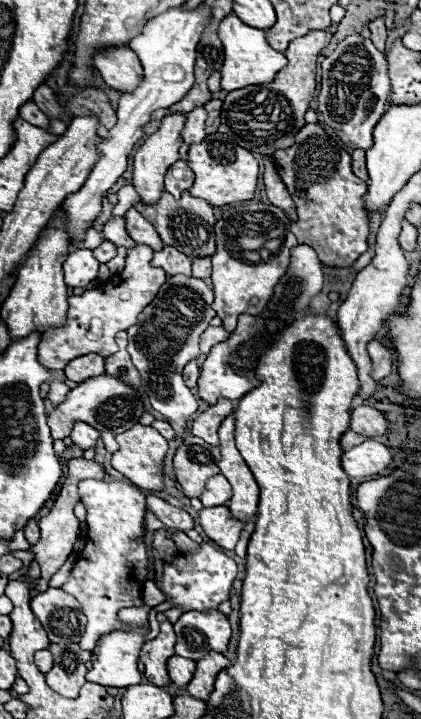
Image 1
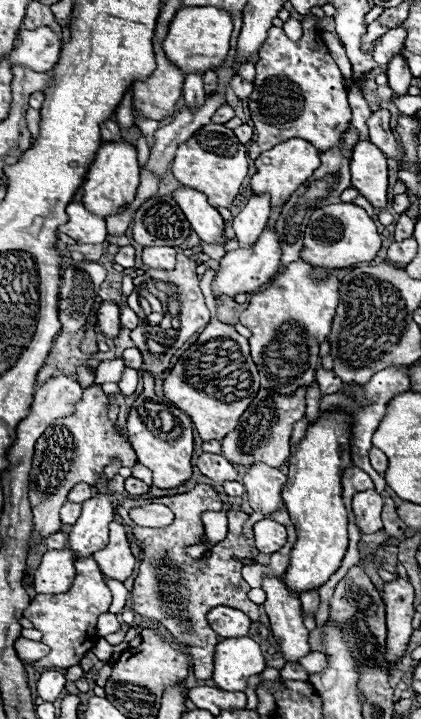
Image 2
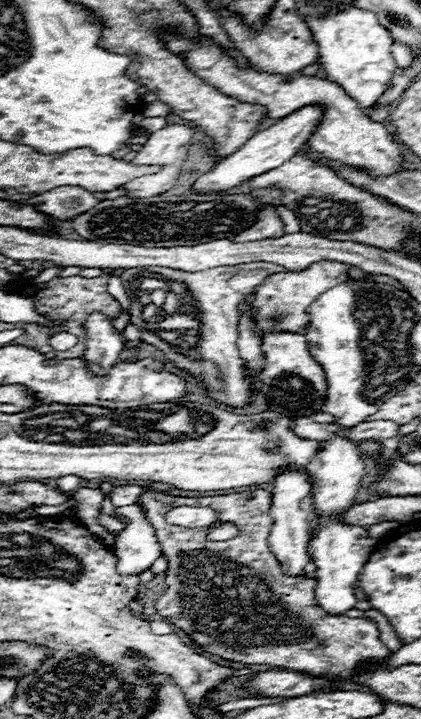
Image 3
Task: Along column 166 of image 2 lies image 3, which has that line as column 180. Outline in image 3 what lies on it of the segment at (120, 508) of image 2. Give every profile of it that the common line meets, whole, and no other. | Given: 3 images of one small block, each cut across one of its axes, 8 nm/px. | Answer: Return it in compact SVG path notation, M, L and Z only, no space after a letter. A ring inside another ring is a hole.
M258 488L219 496L204 498L184 498L171 496L156 490L144 490L138 498L138 504L148 512L148 522L156 530L156 536L162 546L162 554L168 560L166 570L166 592L156 602L156 610L166 620L186 618L192 626L202 628L180 628L184 630L200 648L222 656L230 662L240 662L246 666L264 664L272 668L290 668L308 674L332 674L350 678L360 662L382 662L390 656L390 650L380 642L376 624L362 618L348 618L344 614L328 614L314 600L314 578L304 576L286 576L280 562L268 550L266 538L270 534L272 520L268 516L272 494ZM176 506L208 506L216 510L218 520L234 522L240 528L240 534L232 540L212 542L208 540L208 528L182 528L166 522L166 512Z

